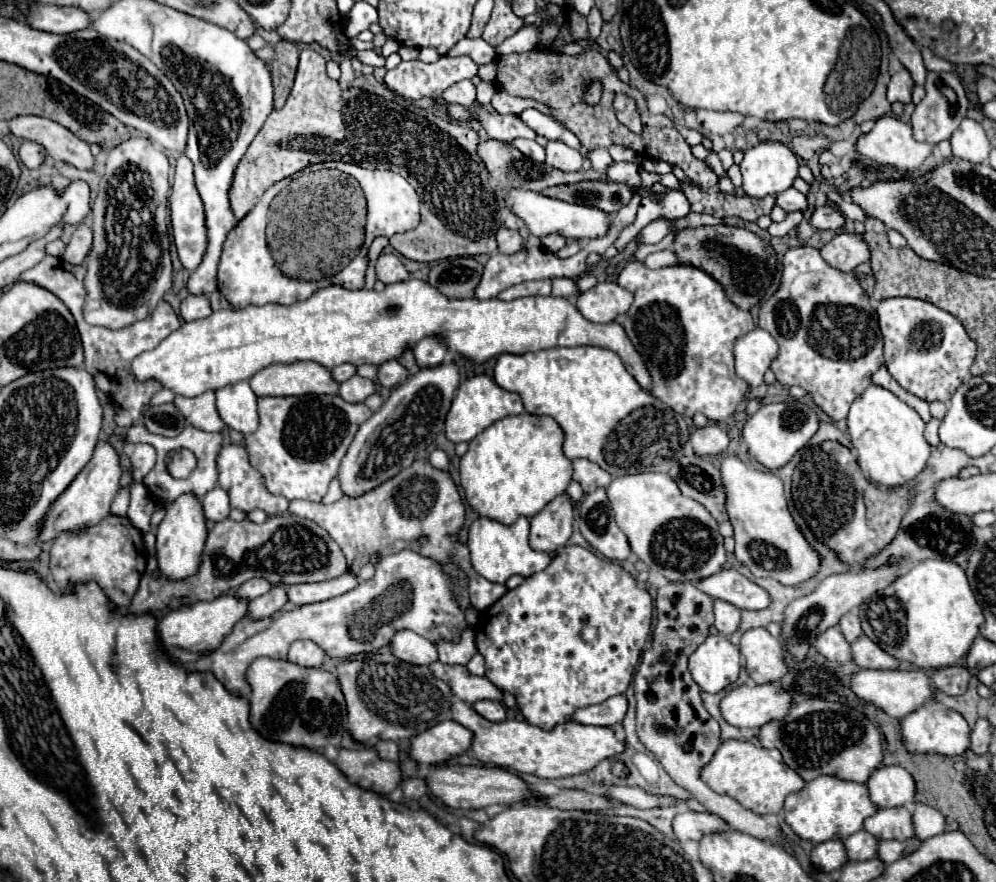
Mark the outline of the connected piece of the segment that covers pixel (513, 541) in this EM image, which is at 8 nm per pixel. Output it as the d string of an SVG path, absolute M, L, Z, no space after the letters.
M479 516L471 528L469 528L469 552L471 552L471 564L473 568L487 580L505 584L513 574L521 576L533 576L541 570L545 570L551 562L549 554L537 552L527 542L529 536L529 520L525 516L519 516L513 524L501 524L497 520L491 520L487 516Z

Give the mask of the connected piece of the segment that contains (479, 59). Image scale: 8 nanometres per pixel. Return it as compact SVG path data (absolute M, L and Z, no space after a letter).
M463 38L451 52L451 56L469 56L475 64L489 64L497 58L493 46L489 46L483 38Z

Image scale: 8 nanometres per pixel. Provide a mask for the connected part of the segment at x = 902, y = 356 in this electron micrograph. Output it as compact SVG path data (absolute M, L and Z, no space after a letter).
M887 298L877 304L877 316L879 316L879 328L883 334L883 354L885 354L885 366L889 374L911 394L933 402L941 400L947 402L951 394L957 390L957 386L963 382L963 378L969 374L969 368L975 360L977 344L967 336L963 324L951 316L949 312L937 308L931 302L919 300L919 298Z

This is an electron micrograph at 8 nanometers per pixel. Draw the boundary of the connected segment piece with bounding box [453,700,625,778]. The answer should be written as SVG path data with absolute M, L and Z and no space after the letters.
M461 700L453 702L453 720L463 724L475 734L471 750L477 756L477 760L499 768L511 768L523 774L535 774L539 778L577 776L593 770L601 760L613 758L625 750L625 742L617 740L615 732L607 726L585 726L579 722L565 722L545 732L529 724L527 720L517 718L503 722L489 722Z

